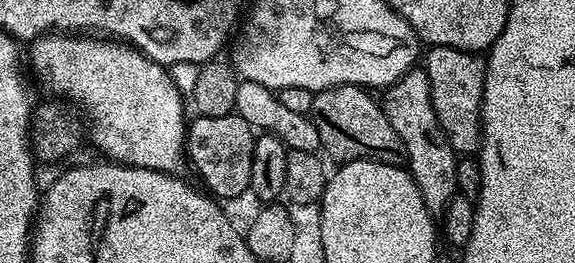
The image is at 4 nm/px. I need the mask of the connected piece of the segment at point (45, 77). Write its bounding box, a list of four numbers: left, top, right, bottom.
[31,31,186,175]

